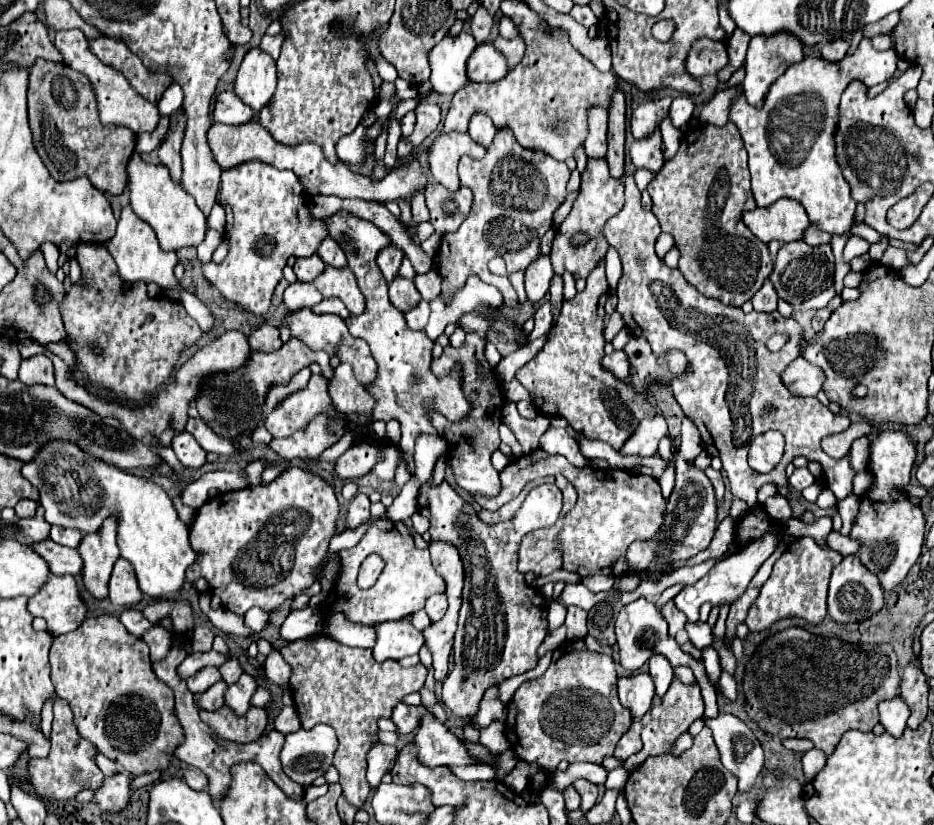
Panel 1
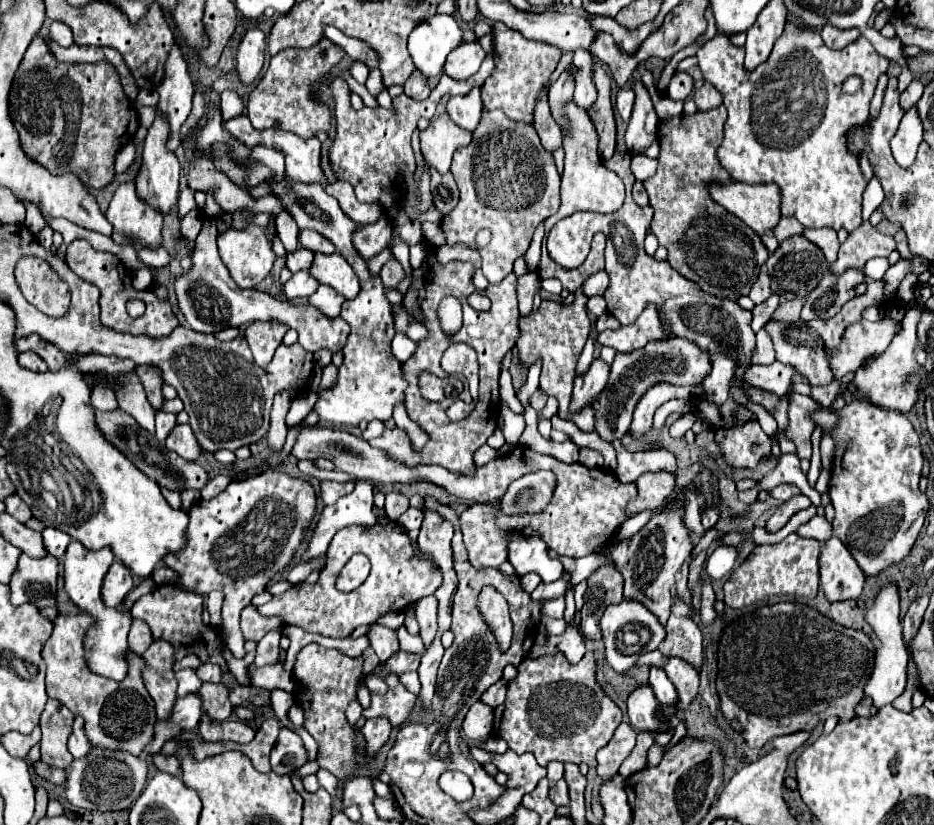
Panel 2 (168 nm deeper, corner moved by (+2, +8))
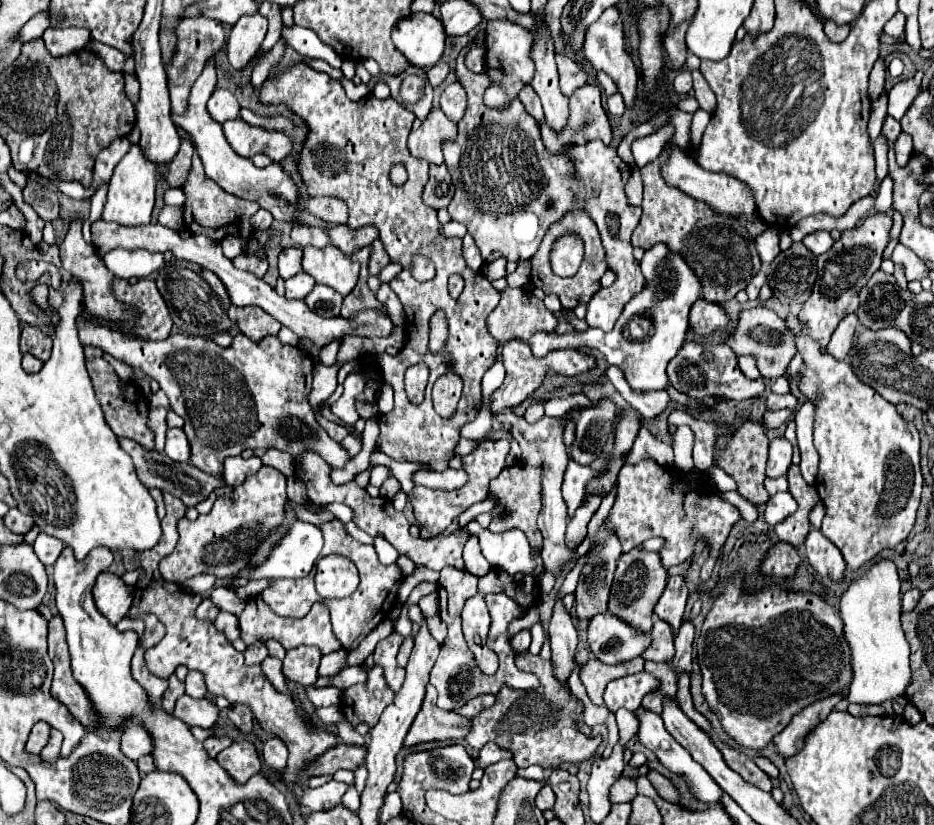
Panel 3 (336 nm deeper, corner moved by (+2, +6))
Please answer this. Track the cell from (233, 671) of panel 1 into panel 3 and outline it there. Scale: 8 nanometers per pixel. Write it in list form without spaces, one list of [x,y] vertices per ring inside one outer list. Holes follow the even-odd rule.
[[[189,671],[187,673],[187,679],[185,679],[185,695],[199,699],[199,697],[205,697],[205,693],[207,693],[207,689],[201,683],[201,675]]]

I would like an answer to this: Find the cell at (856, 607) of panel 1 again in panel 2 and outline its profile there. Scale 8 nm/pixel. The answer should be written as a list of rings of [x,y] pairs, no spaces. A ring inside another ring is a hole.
[[[831,537],[821,547],[821,589],[831,603],[857,599],[865,587],[865,573],[849,553],[849,549]]]

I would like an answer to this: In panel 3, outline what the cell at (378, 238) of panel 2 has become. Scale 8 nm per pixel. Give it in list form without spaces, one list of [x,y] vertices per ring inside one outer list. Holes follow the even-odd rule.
[[[333,225],[327,231],[327,235],[339,251],[343,251],[345,255],[351,255],[357,249],[371,245],[377,239],[377,229],[365,227],[365,229],[353,229],[351,231],[351,229],[347,229],[347,225]]]

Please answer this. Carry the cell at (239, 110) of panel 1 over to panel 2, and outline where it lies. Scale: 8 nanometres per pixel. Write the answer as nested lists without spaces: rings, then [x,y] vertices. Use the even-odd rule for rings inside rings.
[[[223,91],[221,93],[221,115],[225,121],[241,115],[243,109],[245,109],[245,105],[235,91]]]

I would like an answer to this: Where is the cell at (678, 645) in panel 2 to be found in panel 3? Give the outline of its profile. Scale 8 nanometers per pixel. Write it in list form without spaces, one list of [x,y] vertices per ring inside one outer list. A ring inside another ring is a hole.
[[[655,621],[653,629],[649,633],[651,645],[641,653],[645,661],[665,661],[669,663],[673,659],[675,647],[673,647],[673,633],[665,621]]]

